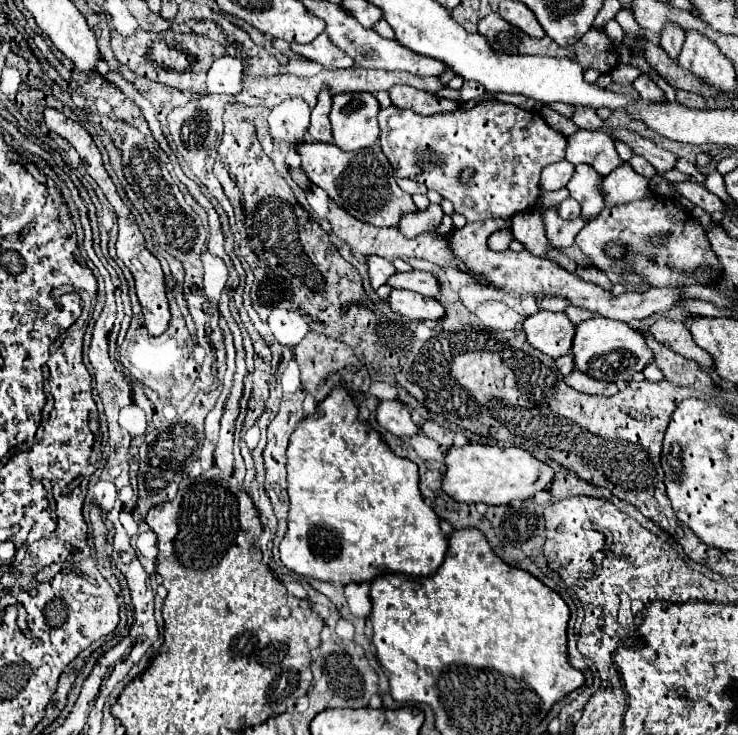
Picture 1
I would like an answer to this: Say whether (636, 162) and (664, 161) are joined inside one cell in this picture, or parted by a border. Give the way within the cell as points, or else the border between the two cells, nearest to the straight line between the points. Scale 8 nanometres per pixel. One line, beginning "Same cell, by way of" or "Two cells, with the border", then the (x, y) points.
Two cells, with the border (634, 153), (641, 154), (641, 156), (645, 158), (645, 160), (648, 160), (649, 164), (651, 164), (651, 166), (656, 170), (656, 173)

